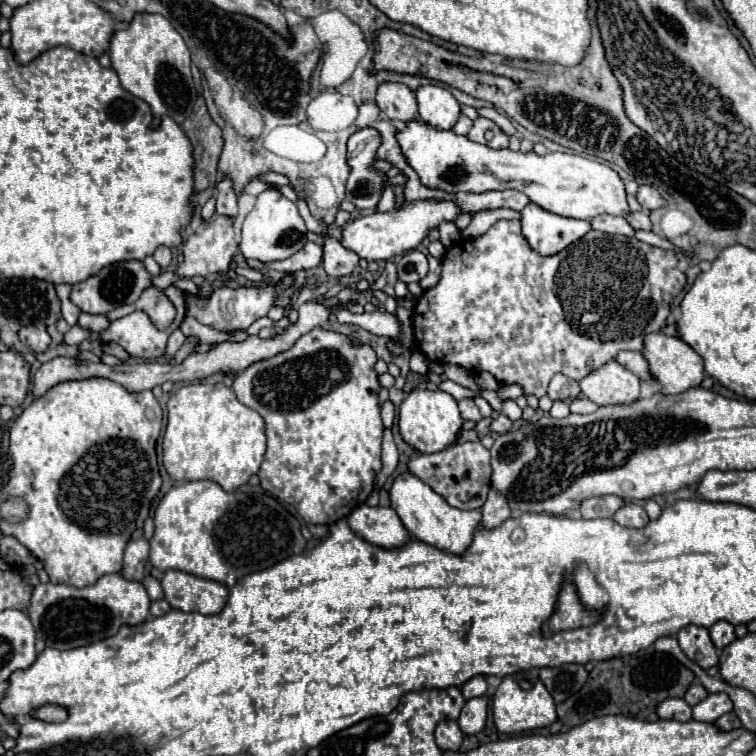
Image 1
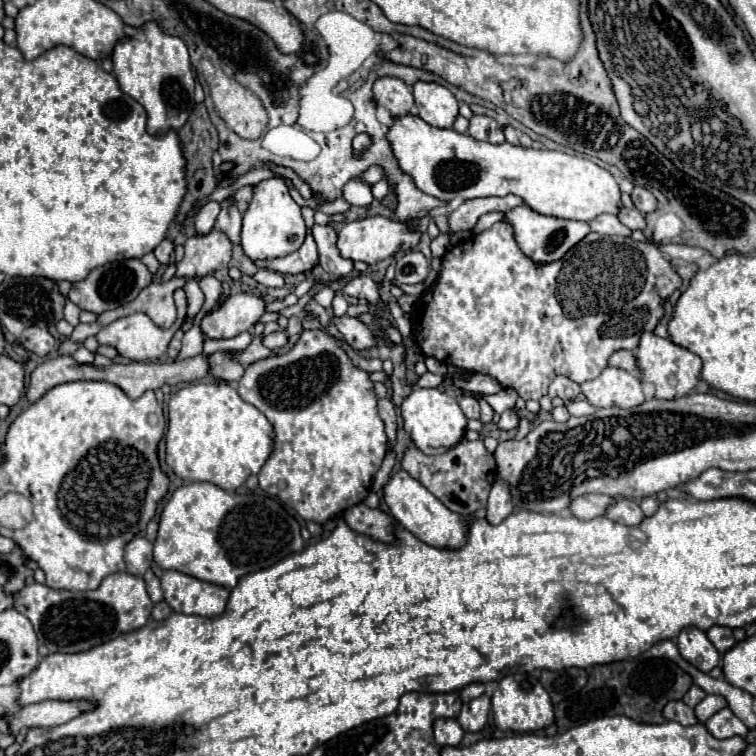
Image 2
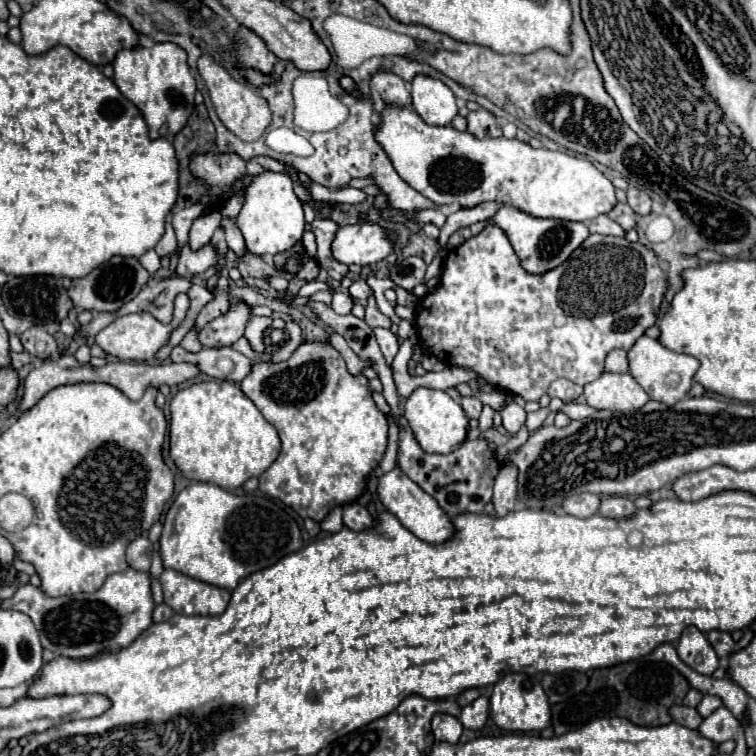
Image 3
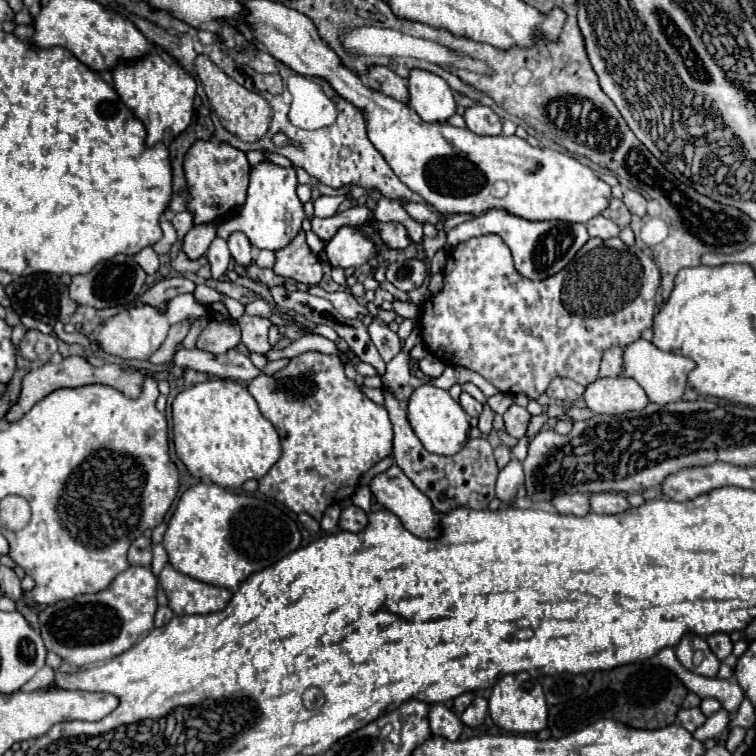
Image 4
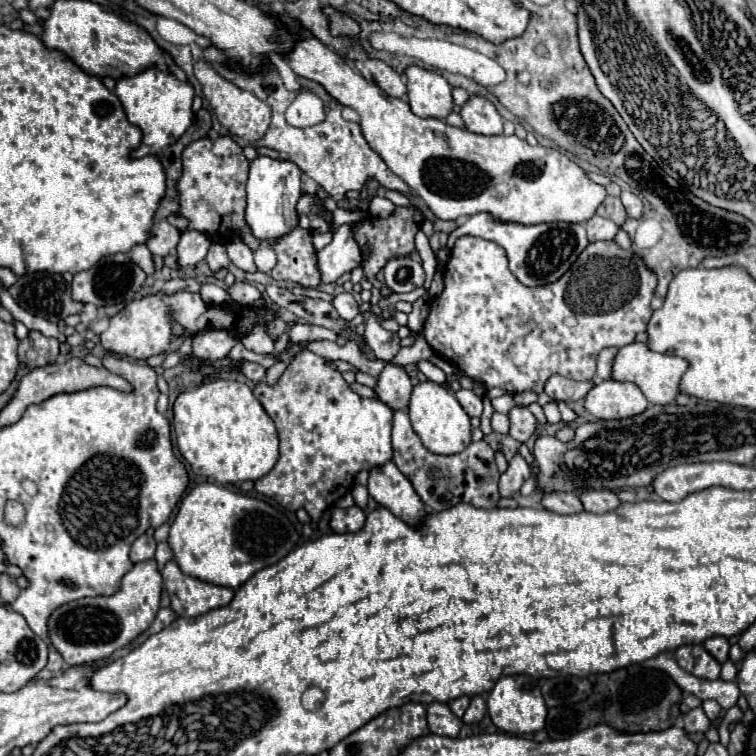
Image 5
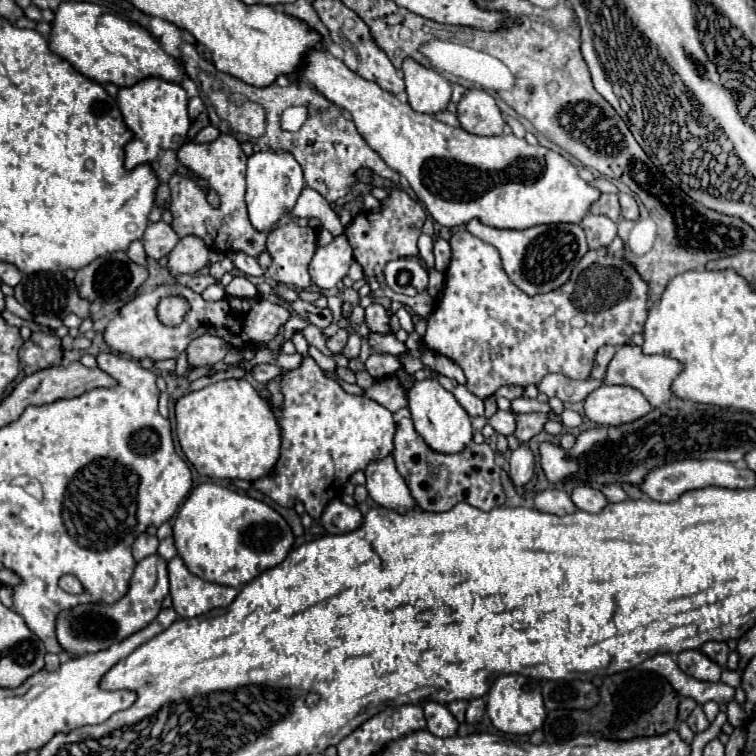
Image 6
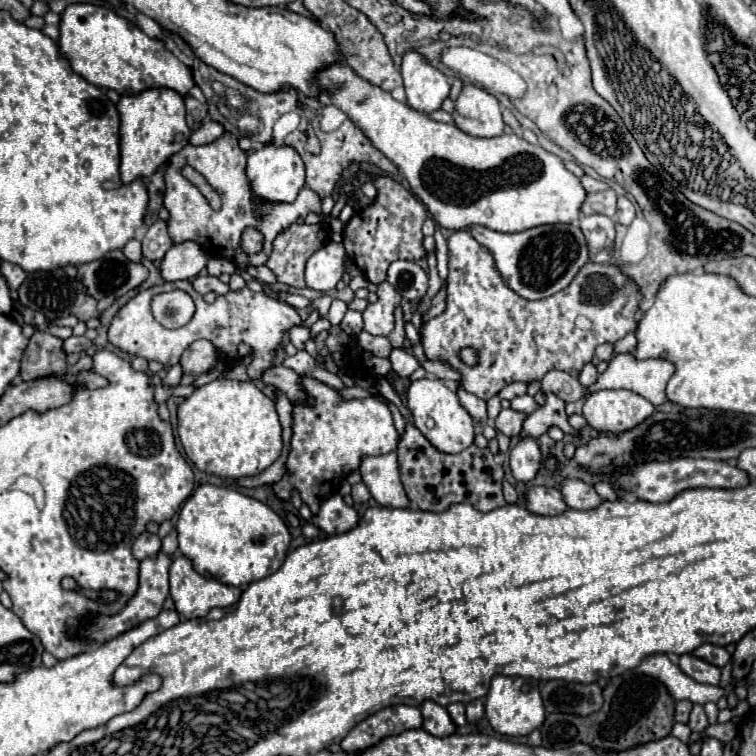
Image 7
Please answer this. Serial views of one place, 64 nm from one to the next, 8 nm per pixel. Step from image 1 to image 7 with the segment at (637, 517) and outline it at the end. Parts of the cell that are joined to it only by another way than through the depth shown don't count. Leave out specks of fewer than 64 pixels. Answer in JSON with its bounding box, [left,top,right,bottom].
[562,480,604,510]

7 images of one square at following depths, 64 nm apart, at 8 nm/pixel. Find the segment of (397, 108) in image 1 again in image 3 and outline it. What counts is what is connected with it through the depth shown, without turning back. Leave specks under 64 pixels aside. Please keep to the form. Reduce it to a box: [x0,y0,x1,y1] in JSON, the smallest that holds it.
[370,72,412,108]

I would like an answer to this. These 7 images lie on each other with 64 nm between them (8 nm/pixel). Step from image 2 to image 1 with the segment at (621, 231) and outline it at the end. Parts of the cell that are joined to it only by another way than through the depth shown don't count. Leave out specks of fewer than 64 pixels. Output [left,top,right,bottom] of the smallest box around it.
[592,214,634,236]

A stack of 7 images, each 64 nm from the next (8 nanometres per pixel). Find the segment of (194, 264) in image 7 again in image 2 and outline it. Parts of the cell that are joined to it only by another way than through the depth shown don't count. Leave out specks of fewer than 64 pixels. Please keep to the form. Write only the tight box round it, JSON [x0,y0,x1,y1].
[196,200,220,234]

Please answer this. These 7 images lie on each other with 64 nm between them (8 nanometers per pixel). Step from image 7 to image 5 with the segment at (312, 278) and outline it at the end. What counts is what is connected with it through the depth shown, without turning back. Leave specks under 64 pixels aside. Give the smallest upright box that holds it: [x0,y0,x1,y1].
[318,226,362,282]

